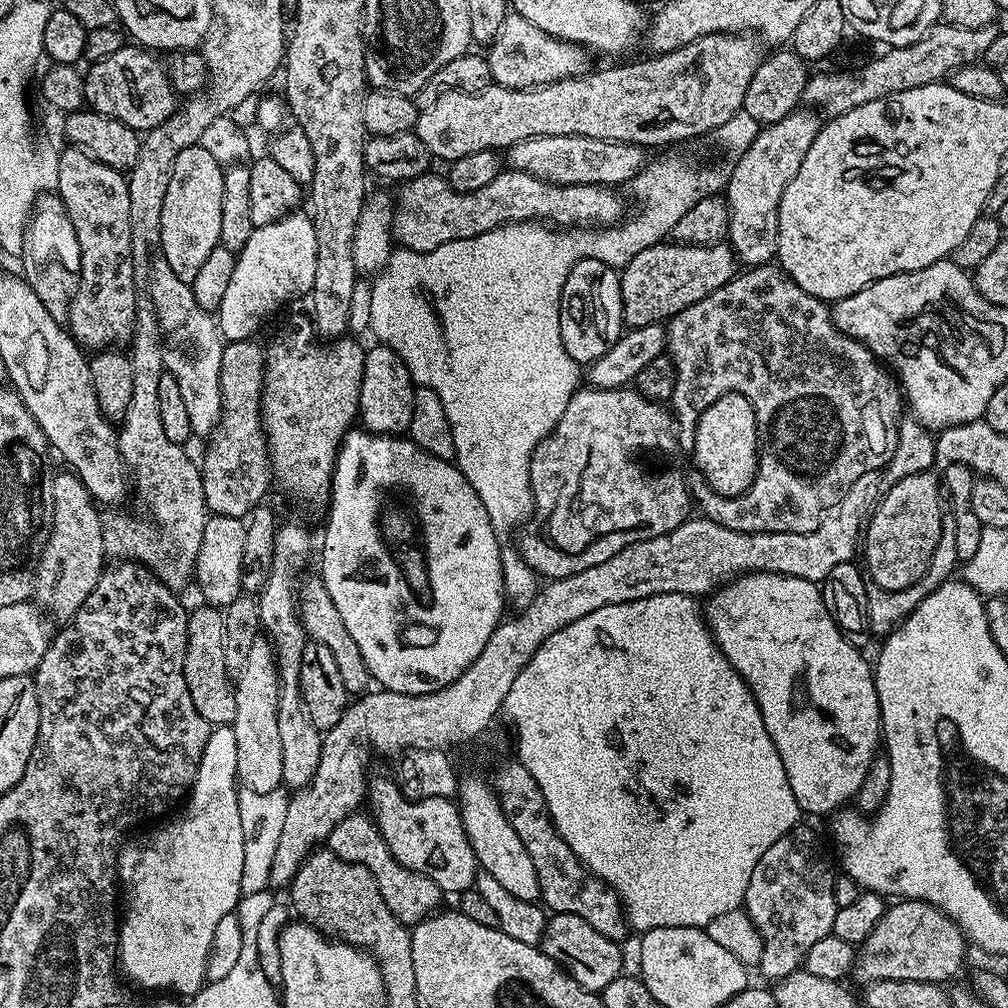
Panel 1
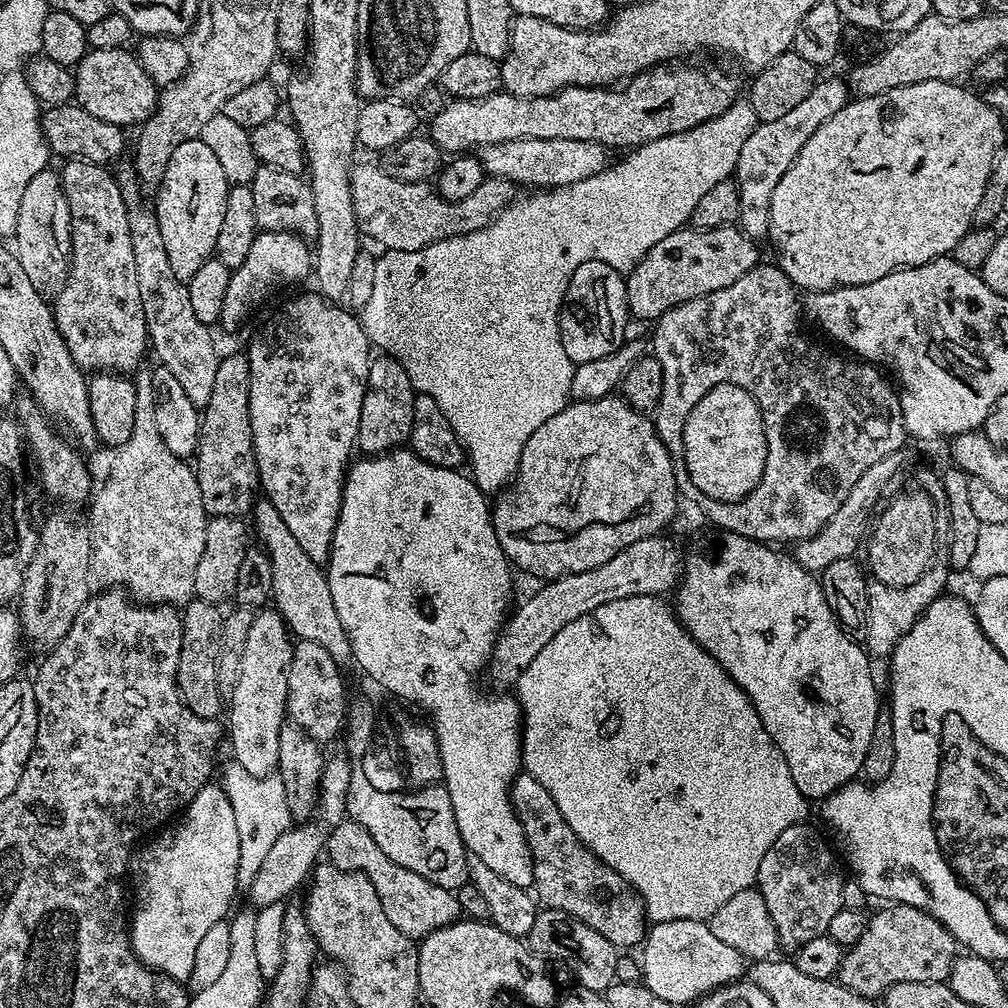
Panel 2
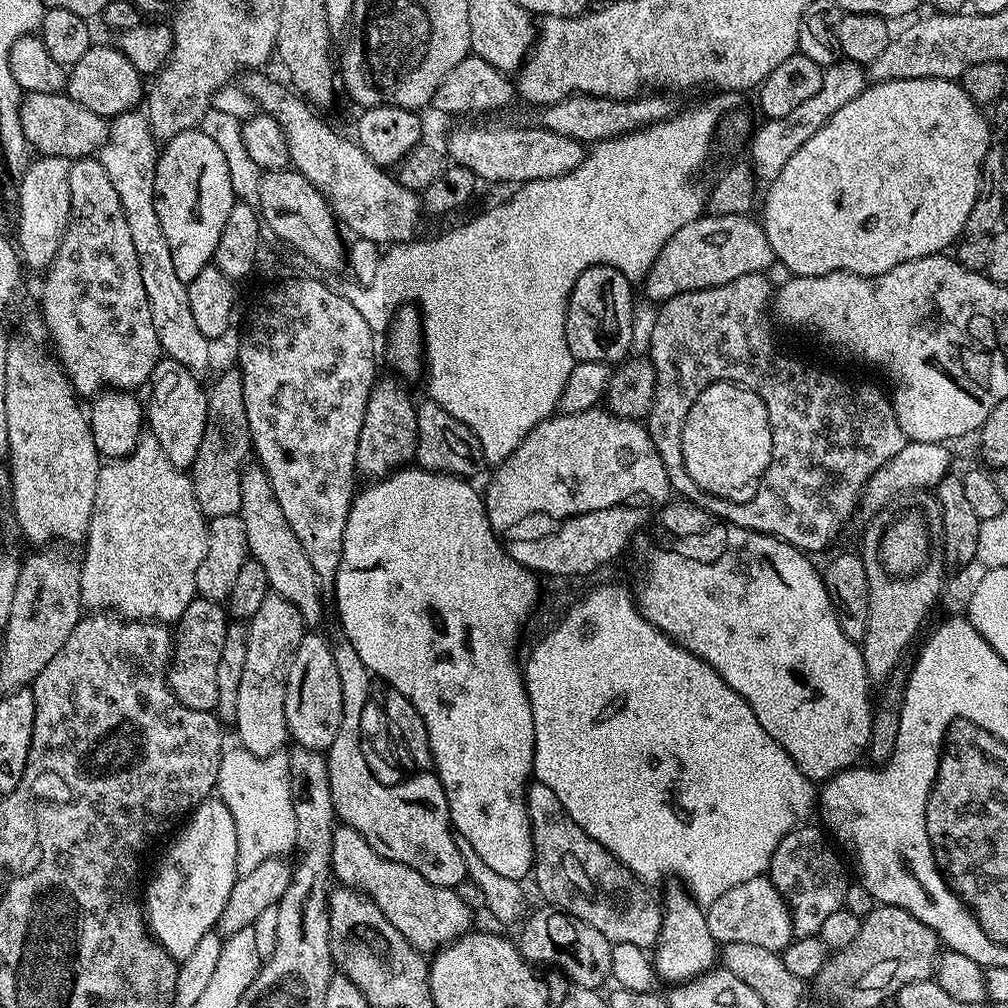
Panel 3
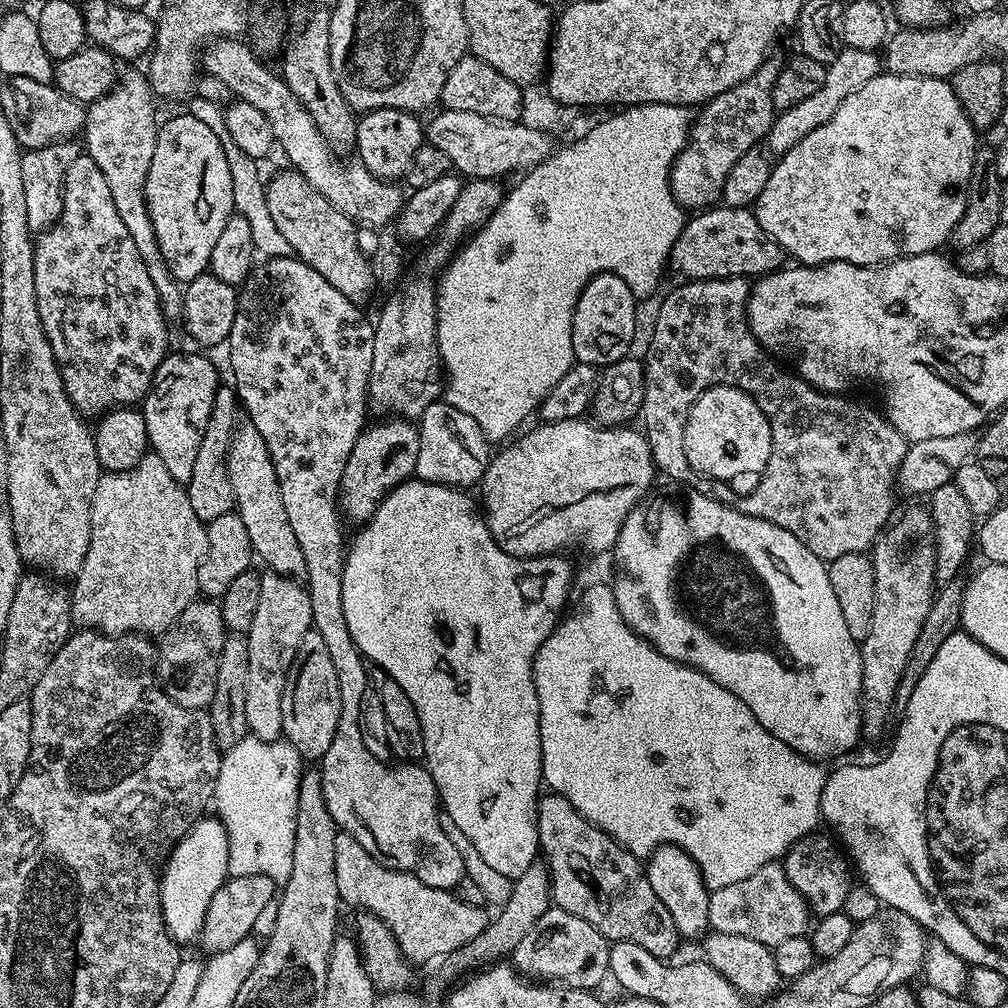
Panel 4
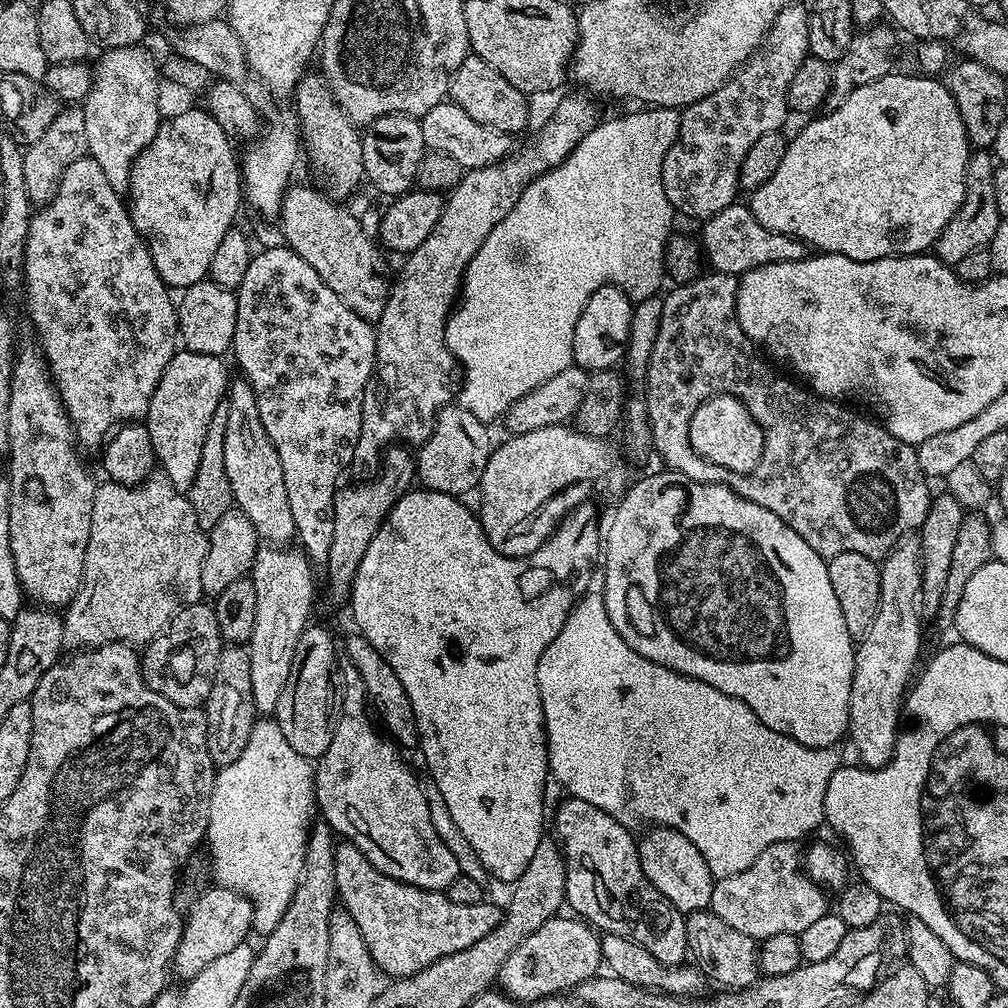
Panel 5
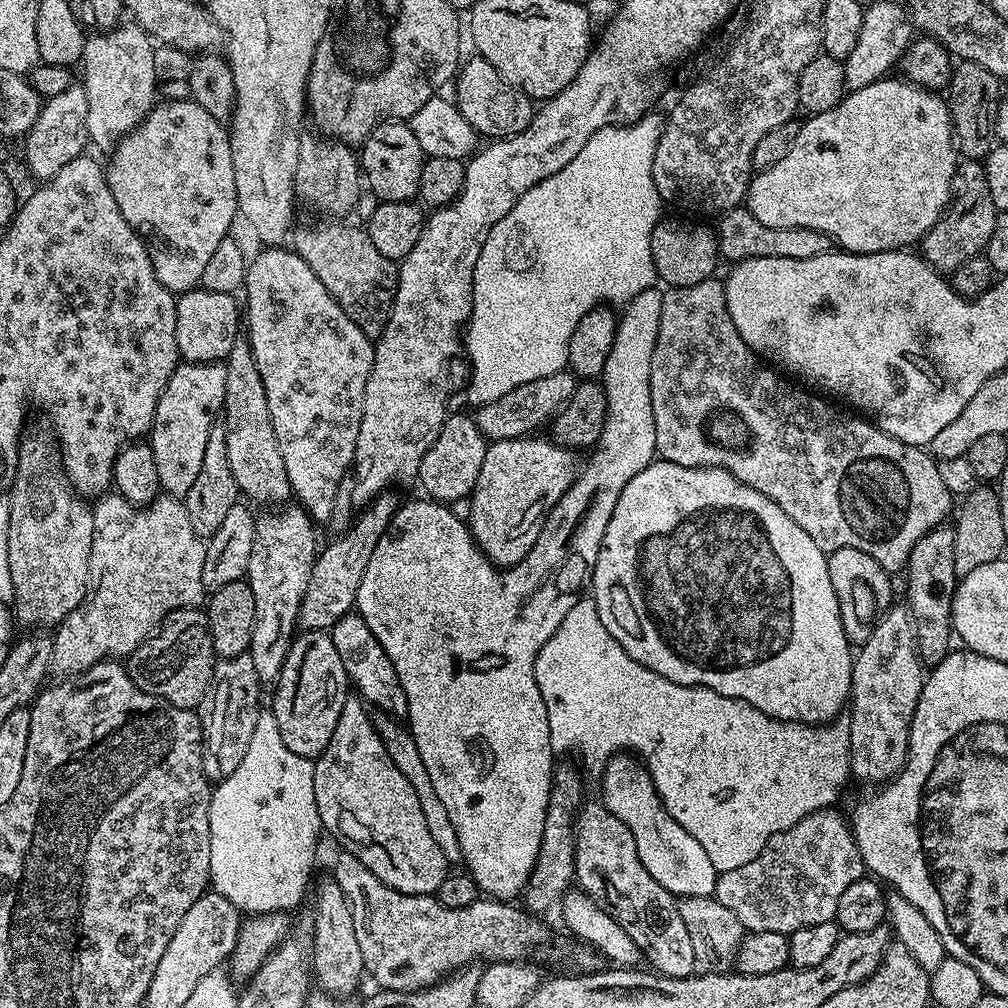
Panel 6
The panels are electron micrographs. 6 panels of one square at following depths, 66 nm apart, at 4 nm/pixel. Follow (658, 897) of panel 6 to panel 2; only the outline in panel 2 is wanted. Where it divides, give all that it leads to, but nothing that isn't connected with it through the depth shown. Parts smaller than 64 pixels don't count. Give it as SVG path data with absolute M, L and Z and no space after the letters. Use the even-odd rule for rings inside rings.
M521 771L512 781L512 805L518 822L522 822L522 834L526 834L530 846L535 899L544 908L553 908L586 922L590 930L598 930L598 934L602 934L602 938L606 938L618 950L632 950L628 948L634 947L635 944L636 947L643 945L646 917L642 898L628 885L626 878L622 878L610 866L603 864L578 839L574 830L566 826L566 818L562 818L562 810L558 810L554 798L550 798L546 786L542 786L542 782L538 782L538 778L534 778L530 773Z

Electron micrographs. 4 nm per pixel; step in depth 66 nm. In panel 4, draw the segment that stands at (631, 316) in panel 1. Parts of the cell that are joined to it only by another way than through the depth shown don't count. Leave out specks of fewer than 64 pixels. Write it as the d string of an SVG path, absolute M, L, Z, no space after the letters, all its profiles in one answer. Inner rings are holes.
M713 206L700 210L696 216L685 223L682 234L672 247L670 268L685 281L717 280L718 278L734 278L747 276L759 278L775 272L786 264L784 249L758 226L755 211L747 208L725 208Z

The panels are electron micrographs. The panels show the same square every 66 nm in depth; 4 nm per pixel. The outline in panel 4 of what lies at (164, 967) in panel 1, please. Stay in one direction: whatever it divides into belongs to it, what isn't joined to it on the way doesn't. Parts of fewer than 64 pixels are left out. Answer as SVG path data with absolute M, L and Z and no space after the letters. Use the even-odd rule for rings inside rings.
M202 818L176 843L176 849L168 855L168 863L160 874L160 909L164 924L177 944L187 945L187 940L195 941L200 935L206 920L206 910L210 908L210 898L218 894L218 890L229 879L228 874L228 835L218 818Z

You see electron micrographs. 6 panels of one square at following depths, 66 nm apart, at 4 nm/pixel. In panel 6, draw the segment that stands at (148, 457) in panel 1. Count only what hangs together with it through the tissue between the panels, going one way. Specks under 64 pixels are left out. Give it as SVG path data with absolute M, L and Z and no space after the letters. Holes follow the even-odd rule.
M105 494L95 501L94 542L90 546L90 574L82 602L55 629L52 636L52 668L67 678L85 672L100 660L127 658L174 610L203 605L206 589L202 582L202 562L206 544L190 526L183 499L159 495L153 504L137 506L119 494Z

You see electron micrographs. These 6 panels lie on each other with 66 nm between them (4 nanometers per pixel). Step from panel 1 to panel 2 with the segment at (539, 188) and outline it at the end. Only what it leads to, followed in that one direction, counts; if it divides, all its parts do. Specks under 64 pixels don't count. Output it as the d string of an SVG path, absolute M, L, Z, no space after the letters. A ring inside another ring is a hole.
M357 163L352 170L352 197L354 198L354 214L356 225L365 237L377 240L381 249L422 250L434 242L442 242L446 238L454 238L462 234L470 234L474 230L482 230L491 224L492 219L514 199L514 185L510 180L486 178L474 194L462 198L462 202L454 202L442 198L431 183L402 182L398 178L390 178L379 163Z

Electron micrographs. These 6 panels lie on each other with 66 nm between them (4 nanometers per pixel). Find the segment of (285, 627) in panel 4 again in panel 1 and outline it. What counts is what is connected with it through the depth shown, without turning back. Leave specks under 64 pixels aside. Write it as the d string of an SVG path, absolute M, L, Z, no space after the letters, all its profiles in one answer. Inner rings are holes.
M258 638L250 646L246 666L235 673L234 738L238 741L238 780L250 790L266 793L282 784L282 745L278 735L278 696L280 671L276 668L276 655L267 639Z

